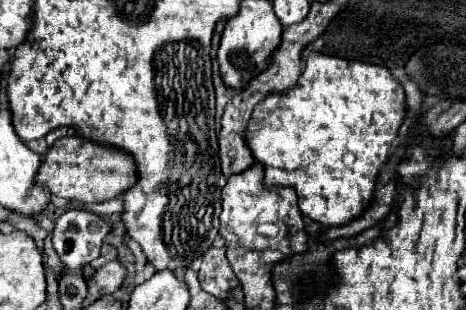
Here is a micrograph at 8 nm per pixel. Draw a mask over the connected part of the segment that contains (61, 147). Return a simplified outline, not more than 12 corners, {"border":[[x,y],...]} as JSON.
{"border":[[82,136],[48,148],[36,186],[82,204],[136,182],[126,152]]}

